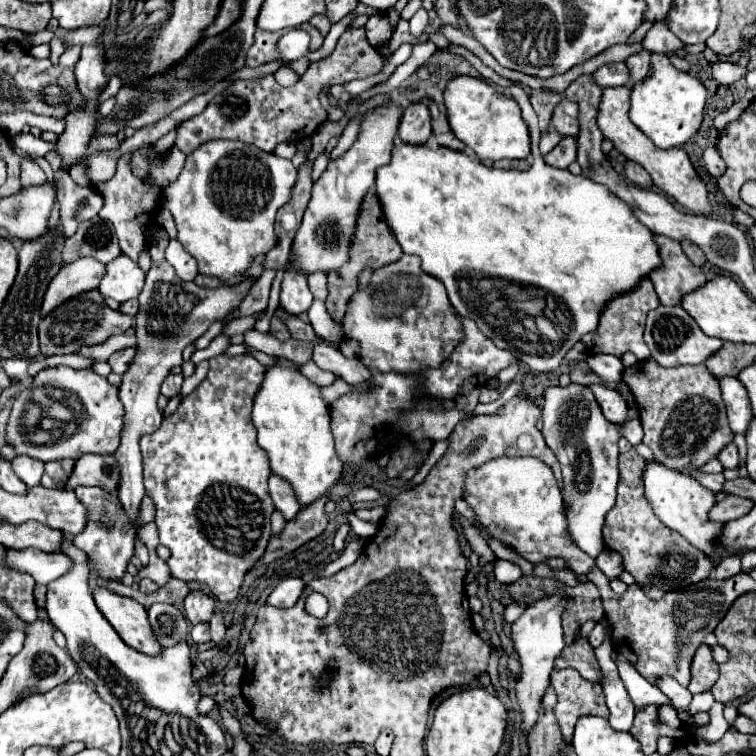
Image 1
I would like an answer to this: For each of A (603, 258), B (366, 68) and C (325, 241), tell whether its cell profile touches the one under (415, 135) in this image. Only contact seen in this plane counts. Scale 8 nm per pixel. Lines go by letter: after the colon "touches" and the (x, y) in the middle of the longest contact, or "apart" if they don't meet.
A: touches (413, 143)
B: apart
C: touches (399, 121)

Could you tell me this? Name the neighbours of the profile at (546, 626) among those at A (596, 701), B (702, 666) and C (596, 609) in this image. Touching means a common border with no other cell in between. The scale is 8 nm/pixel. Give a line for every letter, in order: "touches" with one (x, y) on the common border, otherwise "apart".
A: touches (550, 676)
B: apart
C: touches (563, 614)

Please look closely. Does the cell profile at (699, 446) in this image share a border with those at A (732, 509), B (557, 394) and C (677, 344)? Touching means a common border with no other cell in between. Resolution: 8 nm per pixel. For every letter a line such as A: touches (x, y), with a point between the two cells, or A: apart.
A: apart
B: touches (642, 428)
C: touches (674, 366)

